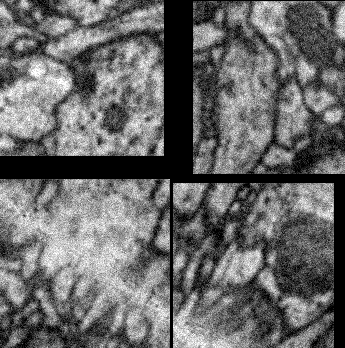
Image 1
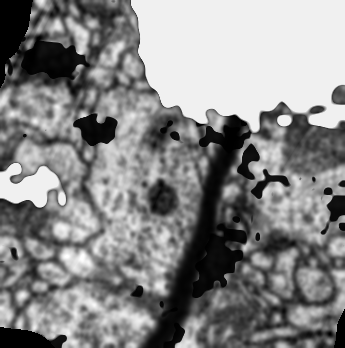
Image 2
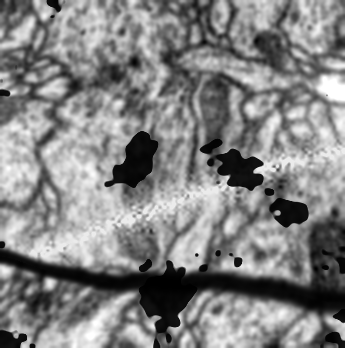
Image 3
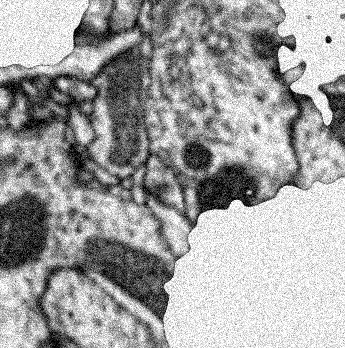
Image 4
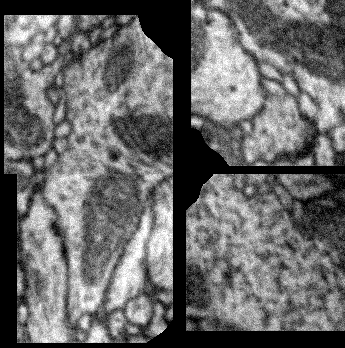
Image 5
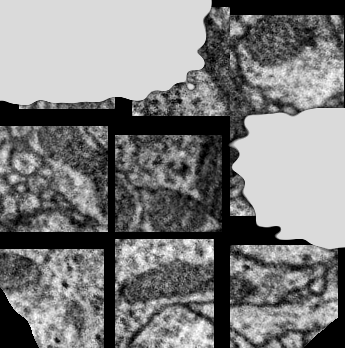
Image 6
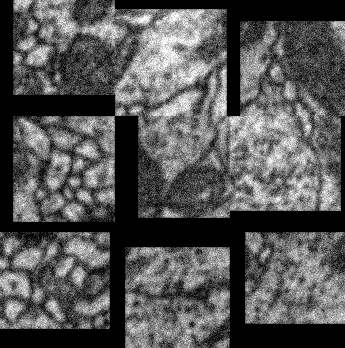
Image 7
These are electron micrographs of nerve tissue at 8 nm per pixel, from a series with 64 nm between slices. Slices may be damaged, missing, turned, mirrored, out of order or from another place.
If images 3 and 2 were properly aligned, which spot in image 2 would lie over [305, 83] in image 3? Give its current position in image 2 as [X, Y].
[263, 310]

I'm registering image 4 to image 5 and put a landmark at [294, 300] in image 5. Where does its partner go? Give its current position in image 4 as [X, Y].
[193, 98]

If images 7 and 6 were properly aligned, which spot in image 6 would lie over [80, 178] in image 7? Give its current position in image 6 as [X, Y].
[8, 176]

